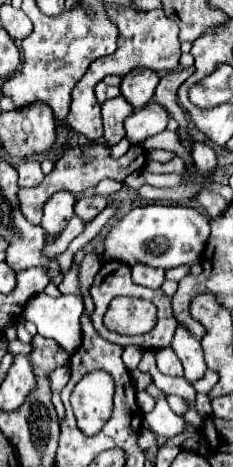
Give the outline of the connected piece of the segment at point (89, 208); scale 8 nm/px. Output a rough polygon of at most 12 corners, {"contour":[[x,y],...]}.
{"contour":[[82,196],[74,214],[90,222],[106,208],[104,196]]}

